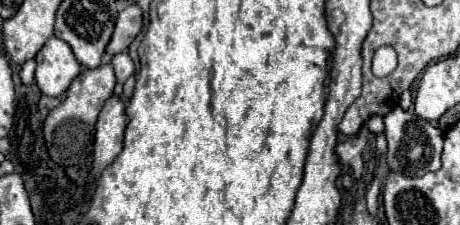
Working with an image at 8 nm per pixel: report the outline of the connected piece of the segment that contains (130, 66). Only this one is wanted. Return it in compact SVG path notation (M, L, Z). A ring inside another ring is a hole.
M118 53L112 57L112 65L116 71L116 81L122 85L132 73L134 73L134 63L126 53Z

